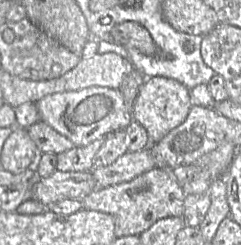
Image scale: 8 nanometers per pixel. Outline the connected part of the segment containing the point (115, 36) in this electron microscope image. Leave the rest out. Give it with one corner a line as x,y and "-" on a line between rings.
136,22
114,25
110,30
110,41
130,45
147,56
157,57
160,53
149,32

